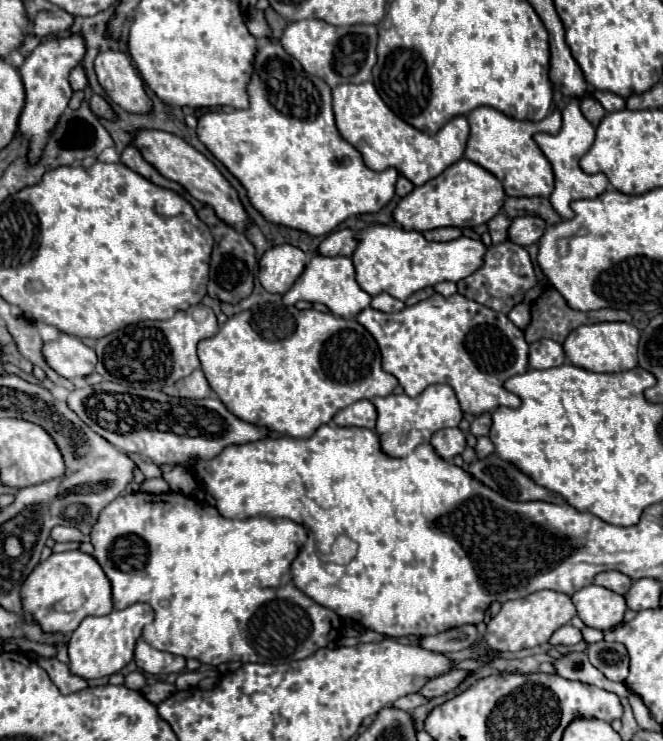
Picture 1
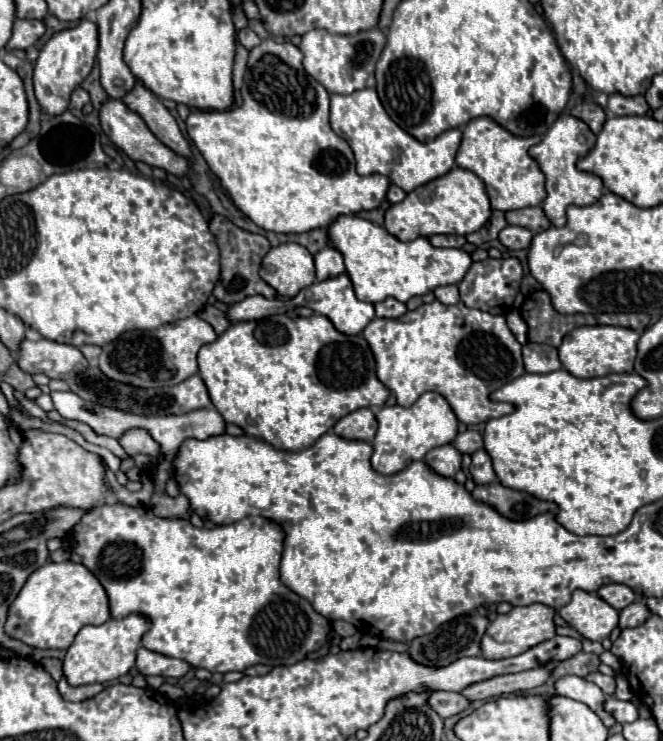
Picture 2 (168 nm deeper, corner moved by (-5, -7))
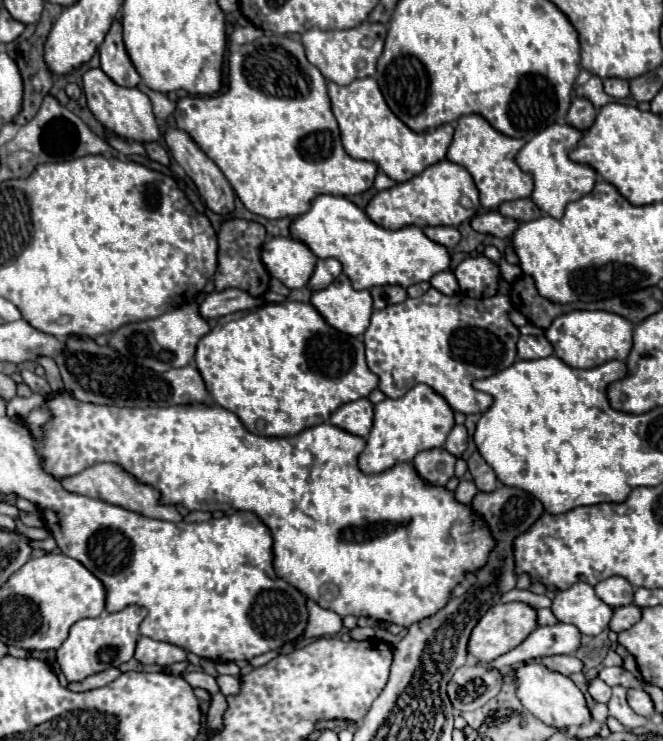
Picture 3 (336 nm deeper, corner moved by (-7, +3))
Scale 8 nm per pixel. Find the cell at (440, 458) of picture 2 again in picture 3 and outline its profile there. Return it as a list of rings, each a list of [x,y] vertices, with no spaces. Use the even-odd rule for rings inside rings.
[[[444,448],[420,452],[412,460],[412,466],[418,472],[418,476],[430,486],[446,486],[446,482],[454,476],[454,464],[456,458],[448,454]]]

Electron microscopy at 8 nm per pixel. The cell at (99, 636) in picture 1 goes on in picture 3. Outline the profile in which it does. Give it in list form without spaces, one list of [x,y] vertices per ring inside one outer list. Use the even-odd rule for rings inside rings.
[[[128,606],[120,612],[102,612],[98,618],[84,618],[72,624],[68,638],[58,648],[58,664],[62,668],[62,674],[68,682],[80,682],[96,672],[102,672],[106,668],[120,666],[128,662],[134,656],[136,640],[138,640],[138,626],[142,618],[146,616],[144,608]]]

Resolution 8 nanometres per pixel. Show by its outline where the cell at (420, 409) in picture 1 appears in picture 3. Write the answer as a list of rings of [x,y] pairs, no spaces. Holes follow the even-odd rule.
[[[416,384],[402,398],[382,400],[374,406],[374,426],[366,438],[366,448],[358,456],[364,474],[380,474],[394,464],[410,462],[418,452],[440,448],[454,426],[454,412],[448,402],[426,384]]]

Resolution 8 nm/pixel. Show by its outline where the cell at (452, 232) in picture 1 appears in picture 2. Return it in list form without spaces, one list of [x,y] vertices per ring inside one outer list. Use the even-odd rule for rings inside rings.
[[[450,234],[450,236],[430,236],[430,242],[436,248],[462,248],[466,244],[466,238],[464,236],[456,236],[456,234]]]

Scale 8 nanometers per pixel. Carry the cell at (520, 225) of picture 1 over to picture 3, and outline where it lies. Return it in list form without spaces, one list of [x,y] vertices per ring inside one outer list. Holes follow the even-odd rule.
[[[490,210],[490,212],[474,216],[470,220],[470,226],[480,234],[492,234],[492,236],[498,236],[498,238],[506,238],[516,230],[518,222],[512,220],[512,218],[502,216],[496,210]]]

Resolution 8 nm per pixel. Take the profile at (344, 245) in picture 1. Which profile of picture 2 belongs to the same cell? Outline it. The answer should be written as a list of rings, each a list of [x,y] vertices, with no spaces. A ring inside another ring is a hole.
[[[332,246],[322,248],[314,256],[314,262],[316,262],[316,278],[318,280],[326,280],[330,276],[338,276],[338,274],[342,274],[346,270],[342,254]]]

